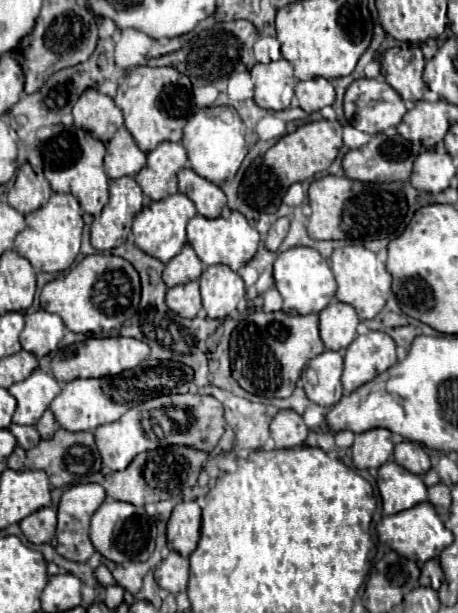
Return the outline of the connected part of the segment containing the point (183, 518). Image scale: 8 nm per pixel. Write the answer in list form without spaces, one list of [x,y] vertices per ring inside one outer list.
[[[180,502],[168,520],[168,548],[188,558],[200,538],[200,506],[196,502]]]

